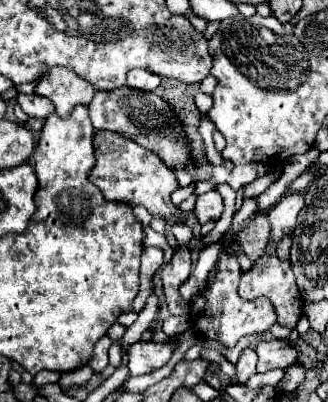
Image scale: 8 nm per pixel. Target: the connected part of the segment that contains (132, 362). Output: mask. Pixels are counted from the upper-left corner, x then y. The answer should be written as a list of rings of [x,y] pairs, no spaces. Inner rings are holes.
[[[136,342],[134,346],[128,348],[128,368],[132,376],[140,376],[140,374],[148,374],[156,368],[162,368],[170,356],[172,356],[174,348],[170,344],[158,344],[158,342]]]

